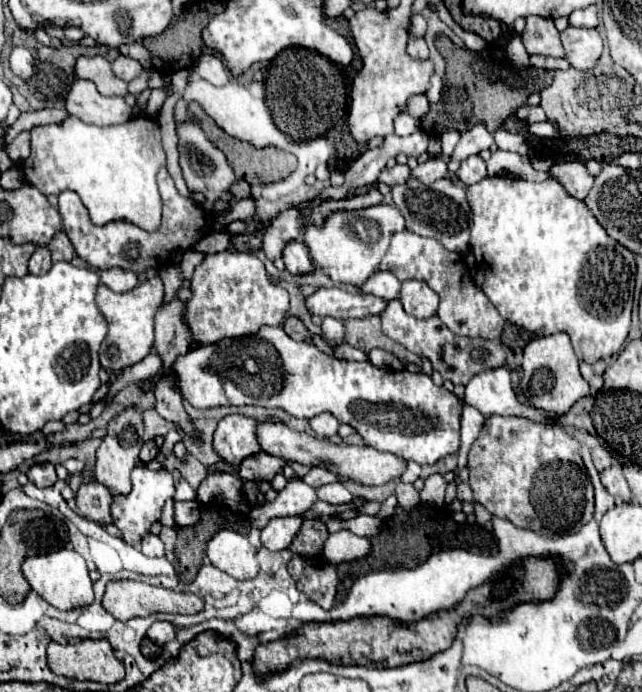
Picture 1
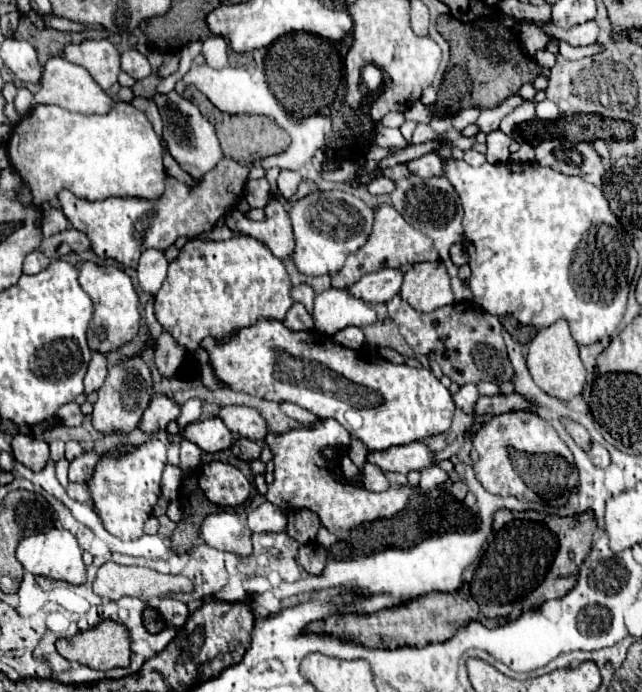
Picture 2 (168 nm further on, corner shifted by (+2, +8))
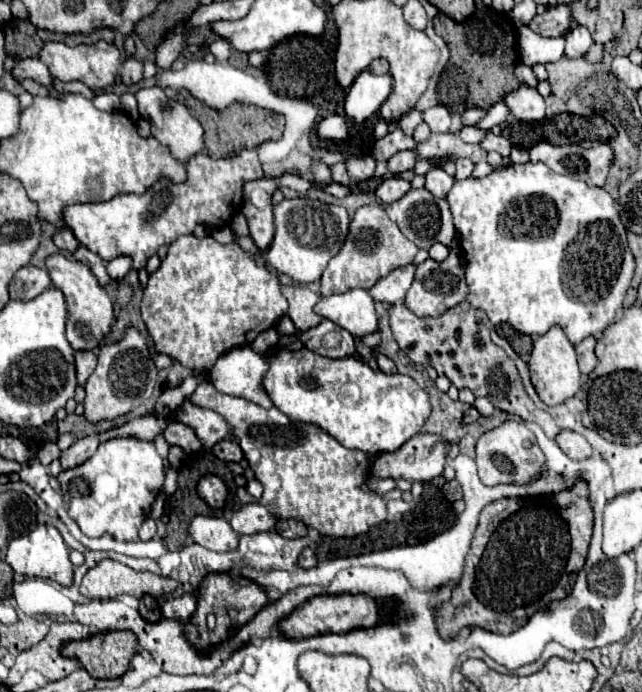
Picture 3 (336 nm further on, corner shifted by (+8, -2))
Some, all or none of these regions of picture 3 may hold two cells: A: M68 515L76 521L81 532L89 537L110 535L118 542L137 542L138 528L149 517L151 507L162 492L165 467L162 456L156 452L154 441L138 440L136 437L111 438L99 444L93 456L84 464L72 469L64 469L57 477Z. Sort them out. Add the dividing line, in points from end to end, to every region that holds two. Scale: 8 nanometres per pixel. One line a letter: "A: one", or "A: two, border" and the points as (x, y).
A: one

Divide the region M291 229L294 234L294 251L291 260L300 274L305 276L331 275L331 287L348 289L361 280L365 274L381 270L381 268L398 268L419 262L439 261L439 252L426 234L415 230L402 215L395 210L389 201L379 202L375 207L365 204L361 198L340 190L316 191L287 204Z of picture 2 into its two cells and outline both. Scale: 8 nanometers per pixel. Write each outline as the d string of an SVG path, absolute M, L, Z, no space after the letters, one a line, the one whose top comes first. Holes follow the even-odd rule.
M340 190L316 191L287 204L294 251L291 260L300 274L305 276L333 275L343 268L346 258L366 243L374 222L374 210L361 198Z
M389 201L379 202L373 207L374 222L371 226L370 236L366 243L359 246L354 254L350 254L344 262L344 266L335 274L331 275L331 287L338 289L348 289L361 280L365 274L370 274L381 270L381 268L398 268L409 266L419 262L439 261L439 252L436 251L433 242L426 234L415 230L402 215L395 210Z

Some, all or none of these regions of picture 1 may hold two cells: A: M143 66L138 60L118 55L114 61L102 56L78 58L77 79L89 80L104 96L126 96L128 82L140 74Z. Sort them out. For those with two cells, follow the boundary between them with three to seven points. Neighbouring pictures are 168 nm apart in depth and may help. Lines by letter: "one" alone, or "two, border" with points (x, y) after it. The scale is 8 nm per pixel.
A: two, border (111, 61), (111, 71), (127, 83)

